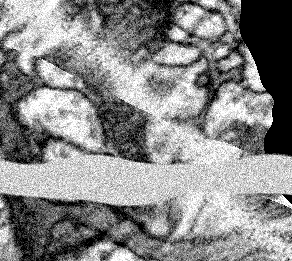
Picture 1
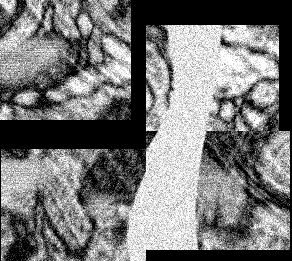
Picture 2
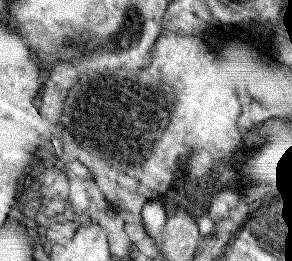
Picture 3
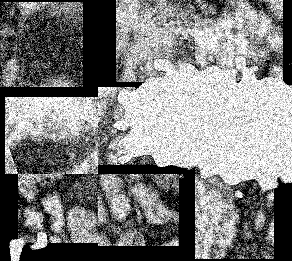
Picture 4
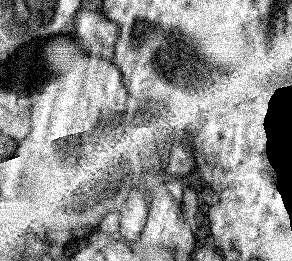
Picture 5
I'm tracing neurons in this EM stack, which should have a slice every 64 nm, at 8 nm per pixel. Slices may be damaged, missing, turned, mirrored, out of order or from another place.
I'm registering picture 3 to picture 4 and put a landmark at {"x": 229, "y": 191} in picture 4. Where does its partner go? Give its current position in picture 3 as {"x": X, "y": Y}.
{"x": 5, "y": 167}

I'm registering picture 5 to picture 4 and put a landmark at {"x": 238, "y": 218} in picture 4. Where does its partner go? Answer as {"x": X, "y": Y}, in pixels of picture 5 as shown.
{"x": 210, "y": 215}

